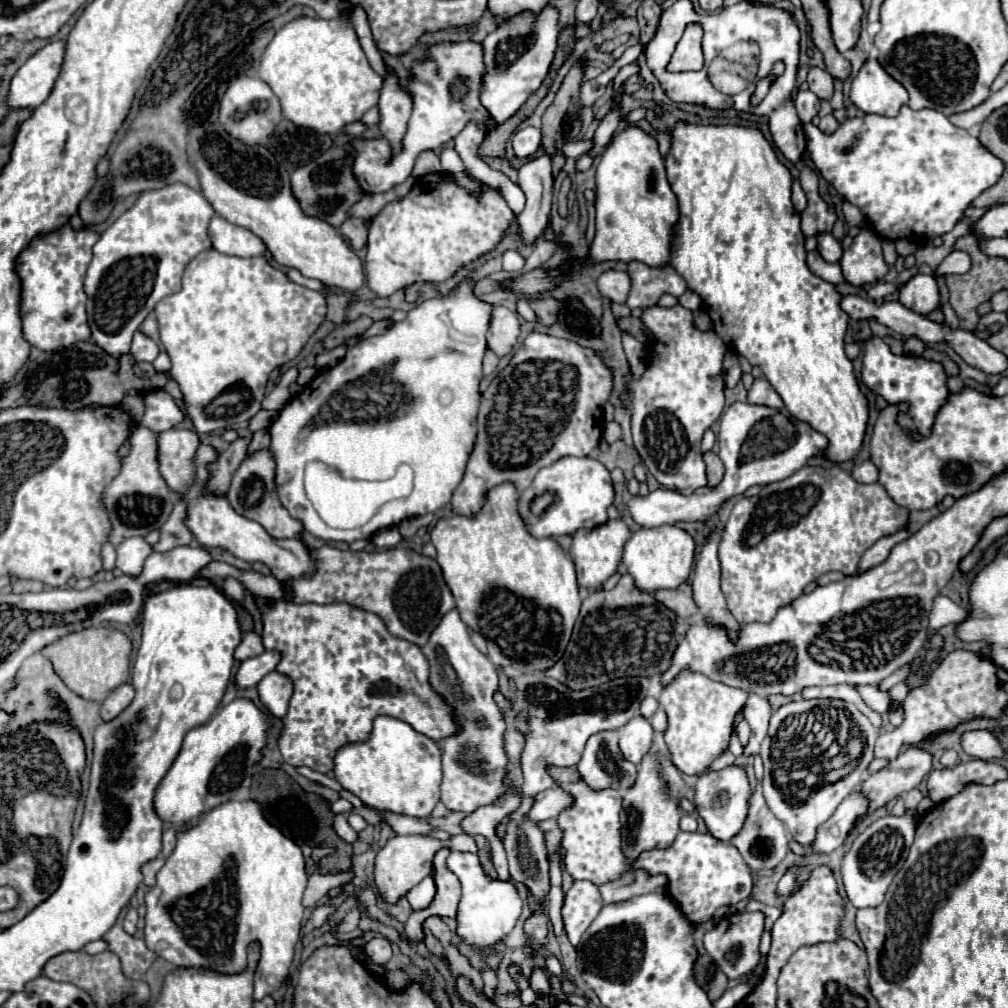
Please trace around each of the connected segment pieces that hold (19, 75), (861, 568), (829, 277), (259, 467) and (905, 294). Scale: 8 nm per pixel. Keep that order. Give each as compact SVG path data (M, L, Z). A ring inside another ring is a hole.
M50 42L34 56L30 56L10 80L6 104L12 110L18 108L32 110L38 104L42 104L58 78L62 58L64 42Z
M900 530L900 532L892 534L892 536L880 538L872 548L868 548L868 550L862 554L862 560L860 560L860 564L858 564L856 574L862 574L862 572L866 572L866 570L870 570L870 568L874 568L874 566L878 566L878 564L882 564L882 562L888 558L892 546L898 544L898 542L902 542L902 540L906 540L908 536L910 536L910 530Z
M808 252L808 266L810 266L810 270L812 270L816 276L820 276L820 278L826 280L826 282L832 282L832 284L844 282L840 264L838 264L838 262L836 262L836 264L826 262L818 252Z
M268 448L246 456L244 462L240 464L240 468L232 476L228 500L238 514L262 524L270 536L274 536L274 538L300 538L304 532L302 522L292 518L286 512L286 508L282 506L282 502L278 500L274 476L276 476L276 462L274 462L274 456Z
M916 274L906 286L902 286L900 302L922 316L936 310L940 306L940 294L934 276Z

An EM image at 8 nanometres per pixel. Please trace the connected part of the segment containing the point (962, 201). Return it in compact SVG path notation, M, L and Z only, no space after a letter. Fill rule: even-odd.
M902 106L898 116L894 118L878 114L848 118L832 134L820 132L812 122L804 124L803 129L806 132L810 158L822 172L822 176L850 204L858 206L874 226L874 230L888 240L900 240L908 236L934 240L950 232L964 216L972 200L994 186L1004 172L1002 160L988 152L976 136L972 136L964 128L950 124L950 120L942 112L930 108L912 110L910 106Z

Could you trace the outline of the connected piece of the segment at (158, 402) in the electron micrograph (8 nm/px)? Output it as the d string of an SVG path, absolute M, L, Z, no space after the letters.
M148 390L142 394L144 418L142 424L152 432L164 432L178 426L184 420L182 410L176 406L174 398L164 390Z

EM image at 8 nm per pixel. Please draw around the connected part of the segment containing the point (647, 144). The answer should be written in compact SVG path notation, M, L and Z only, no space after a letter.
M626 126L622 132L618 132L610 140L610 144L596 168L596 238L590 246L590 258L596 262L638 260L648 266L670 264L672 228L676 222L678 222L678 202L666 180L664 158L658 152L656 138L646 134L638 126Z

